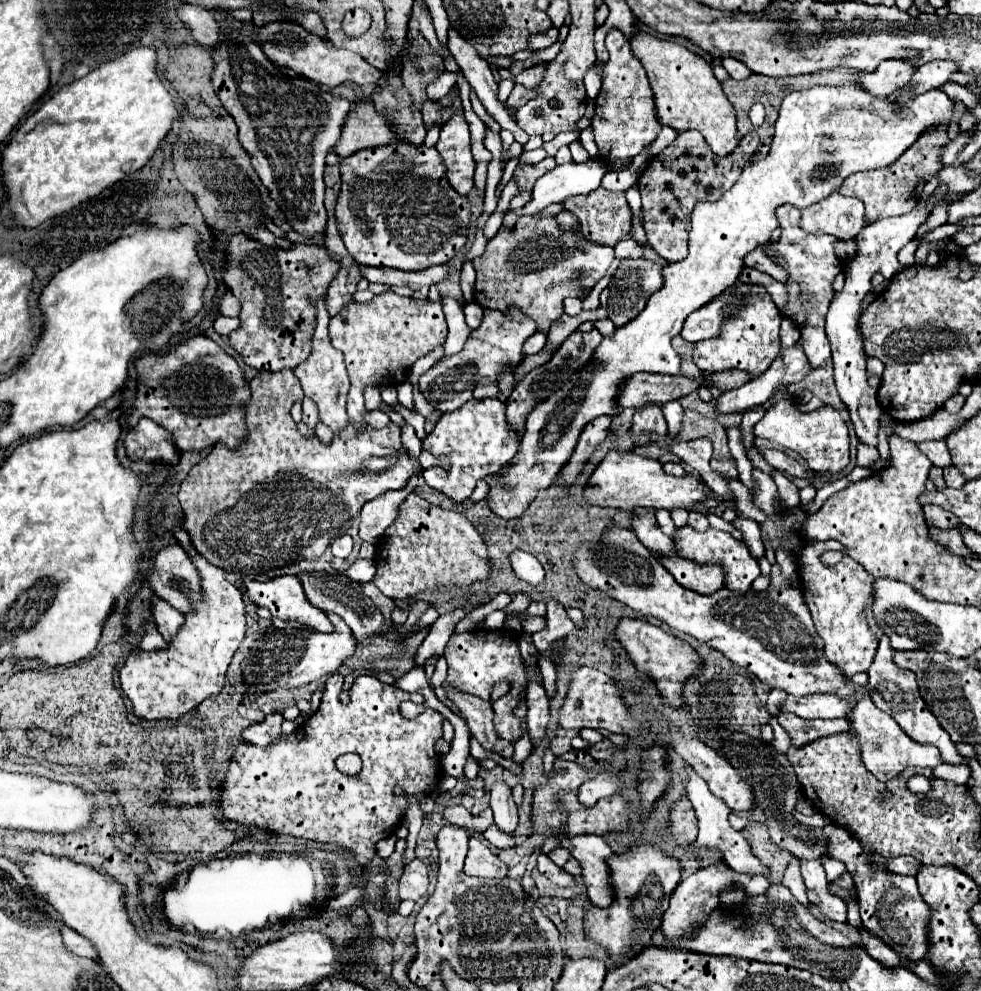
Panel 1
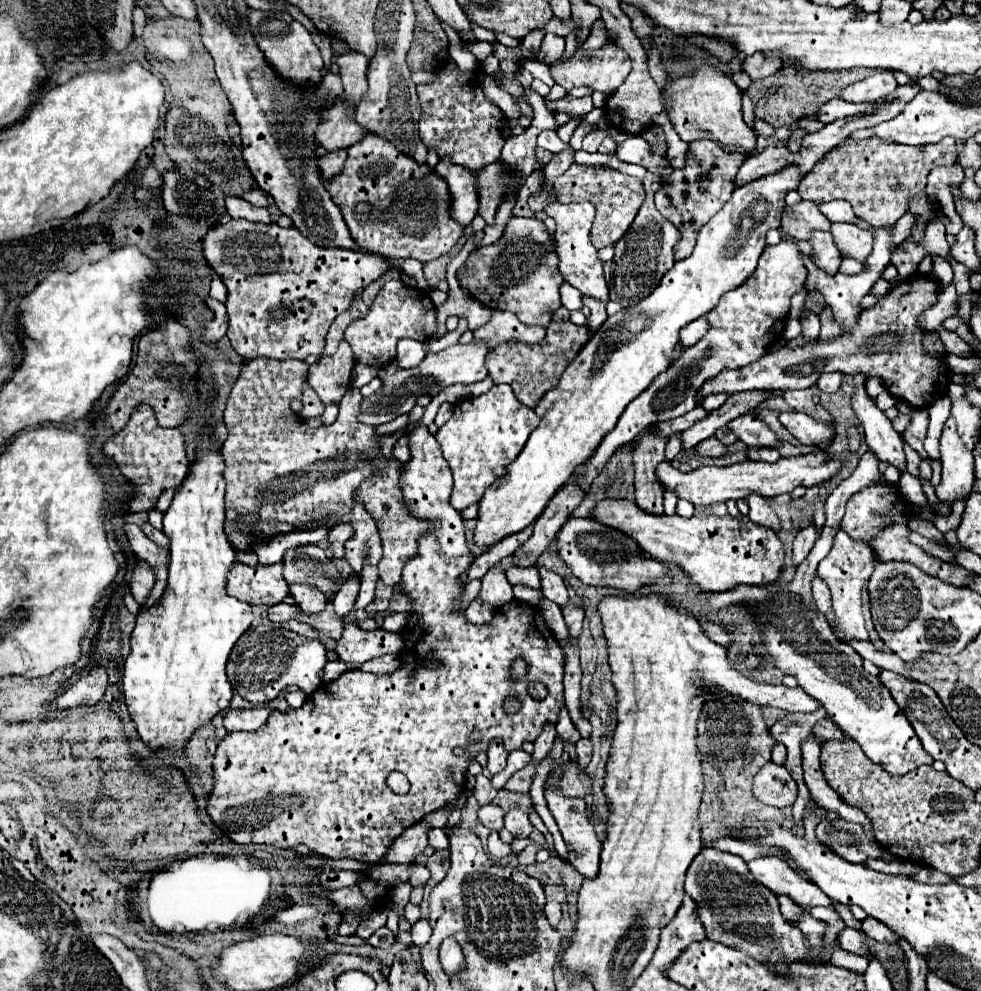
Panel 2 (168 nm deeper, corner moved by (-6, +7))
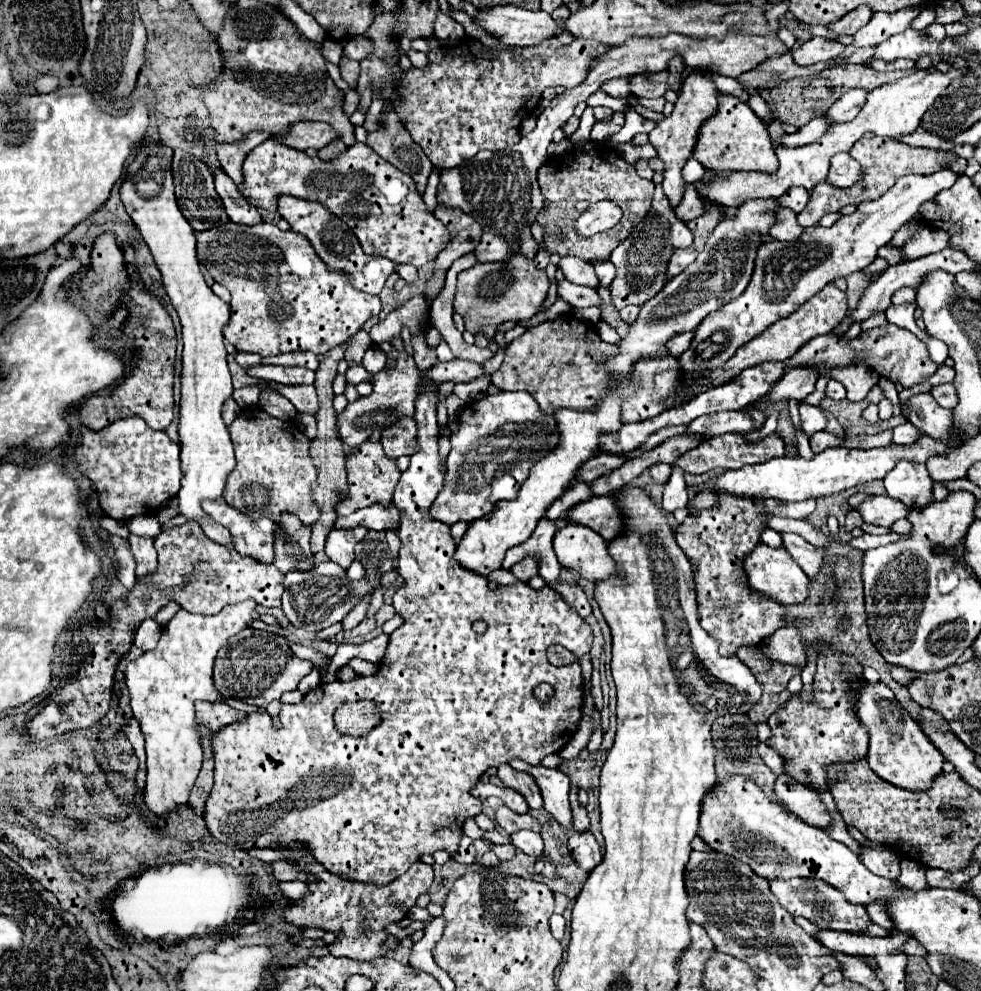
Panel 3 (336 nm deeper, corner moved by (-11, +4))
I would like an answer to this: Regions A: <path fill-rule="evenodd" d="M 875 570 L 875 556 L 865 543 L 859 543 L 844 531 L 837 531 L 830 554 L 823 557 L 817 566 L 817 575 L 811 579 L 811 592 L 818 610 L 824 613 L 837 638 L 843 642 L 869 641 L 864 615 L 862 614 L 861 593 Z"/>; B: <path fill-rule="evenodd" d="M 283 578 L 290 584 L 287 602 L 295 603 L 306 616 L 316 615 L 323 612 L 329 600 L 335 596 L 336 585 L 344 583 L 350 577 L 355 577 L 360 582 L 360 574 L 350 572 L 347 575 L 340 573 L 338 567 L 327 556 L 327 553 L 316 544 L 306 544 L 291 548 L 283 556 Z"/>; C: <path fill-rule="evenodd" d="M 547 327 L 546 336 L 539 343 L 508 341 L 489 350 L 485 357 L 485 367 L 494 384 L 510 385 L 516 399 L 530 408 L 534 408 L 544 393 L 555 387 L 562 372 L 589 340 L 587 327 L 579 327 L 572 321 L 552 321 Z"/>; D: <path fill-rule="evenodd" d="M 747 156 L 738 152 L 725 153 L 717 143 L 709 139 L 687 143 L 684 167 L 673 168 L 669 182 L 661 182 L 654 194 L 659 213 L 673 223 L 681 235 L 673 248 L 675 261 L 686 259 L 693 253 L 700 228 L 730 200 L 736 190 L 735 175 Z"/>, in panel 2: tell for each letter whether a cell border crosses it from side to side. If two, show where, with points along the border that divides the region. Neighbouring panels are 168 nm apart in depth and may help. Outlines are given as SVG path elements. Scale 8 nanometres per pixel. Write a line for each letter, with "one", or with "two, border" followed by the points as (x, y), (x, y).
A: two, border (817, 573), (817, 576), (828, 588), (830, 594), (832, 623)
B: two, border (290, 584), (306, 583), (315, 586), (328, 600)
C: one
D: one

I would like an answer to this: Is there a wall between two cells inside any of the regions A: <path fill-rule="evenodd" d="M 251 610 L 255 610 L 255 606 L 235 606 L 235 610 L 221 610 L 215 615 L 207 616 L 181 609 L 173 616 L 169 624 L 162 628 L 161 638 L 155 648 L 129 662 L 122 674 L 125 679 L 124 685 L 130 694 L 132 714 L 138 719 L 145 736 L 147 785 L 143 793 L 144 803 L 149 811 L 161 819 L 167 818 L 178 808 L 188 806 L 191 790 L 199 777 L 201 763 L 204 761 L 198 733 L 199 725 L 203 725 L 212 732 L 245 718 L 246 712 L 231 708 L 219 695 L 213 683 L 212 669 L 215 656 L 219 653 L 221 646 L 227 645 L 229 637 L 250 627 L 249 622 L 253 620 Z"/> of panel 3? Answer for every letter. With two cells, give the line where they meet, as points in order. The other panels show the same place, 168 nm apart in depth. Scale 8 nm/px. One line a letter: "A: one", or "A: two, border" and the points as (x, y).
A: two, border (223, 701), (199, 700), (194, 705), (194, 713), (198, 725)

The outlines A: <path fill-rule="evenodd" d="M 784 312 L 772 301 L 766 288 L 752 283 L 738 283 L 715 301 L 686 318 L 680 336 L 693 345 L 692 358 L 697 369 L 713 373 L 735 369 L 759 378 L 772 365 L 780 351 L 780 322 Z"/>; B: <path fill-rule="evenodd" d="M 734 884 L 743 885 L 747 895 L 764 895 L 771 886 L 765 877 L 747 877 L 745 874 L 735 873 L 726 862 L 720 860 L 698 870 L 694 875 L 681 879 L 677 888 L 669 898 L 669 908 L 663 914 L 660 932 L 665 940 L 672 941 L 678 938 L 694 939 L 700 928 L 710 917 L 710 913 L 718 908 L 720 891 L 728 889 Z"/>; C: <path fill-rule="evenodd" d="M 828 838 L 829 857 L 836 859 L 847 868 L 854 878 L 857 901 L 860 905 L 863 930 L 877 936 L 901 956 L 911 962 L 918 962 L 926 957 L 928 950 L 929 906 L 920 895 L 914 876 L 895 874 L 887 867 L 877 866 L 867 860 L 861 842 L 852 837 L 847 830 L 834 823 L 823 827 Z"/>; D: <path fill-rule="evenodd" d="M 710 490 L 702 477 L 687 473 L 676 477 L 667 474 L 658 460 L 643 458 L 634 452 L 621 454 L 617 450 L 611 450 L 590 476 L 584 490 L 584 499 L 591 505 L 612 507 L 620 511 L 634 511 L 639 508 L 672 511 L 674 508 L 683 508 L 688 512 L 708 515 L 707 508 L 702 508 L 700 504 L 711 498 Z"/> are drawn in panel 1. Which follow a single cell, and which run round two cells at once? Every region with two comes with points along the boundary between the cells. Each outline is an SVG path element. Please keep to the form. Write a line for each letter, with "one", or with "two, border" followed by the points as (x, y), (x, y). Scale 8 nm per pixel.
A: two, border (734, 289), (733, 292), (740, 298), (730, 302), (722, 311), (719, 332), (693, 345)
B: one
C: one
D: one

